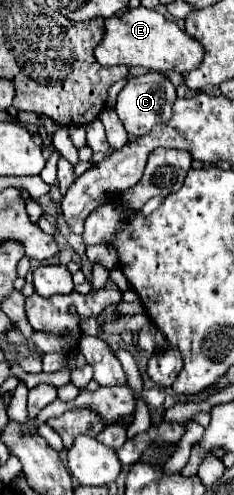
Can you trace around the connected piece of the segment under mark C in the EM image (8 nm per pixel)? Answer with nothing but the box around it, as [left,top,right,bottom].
[116,72,176,136]

